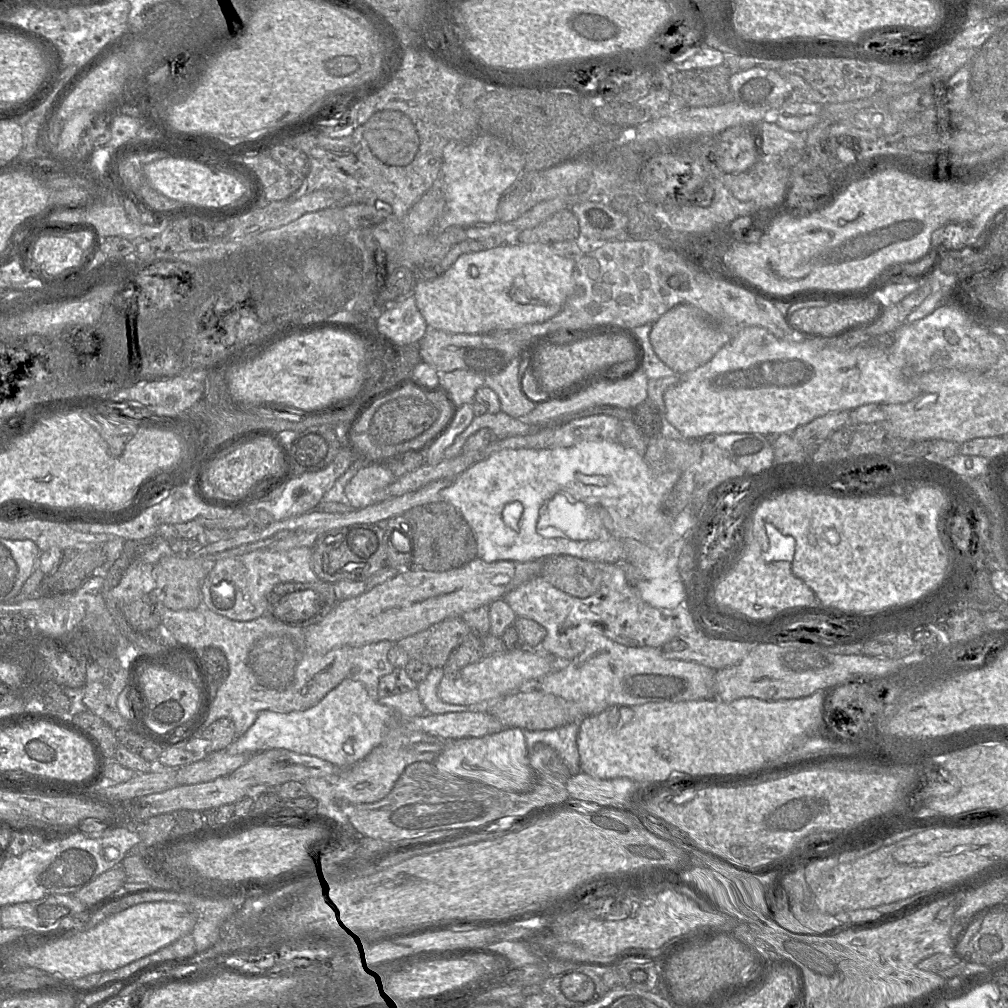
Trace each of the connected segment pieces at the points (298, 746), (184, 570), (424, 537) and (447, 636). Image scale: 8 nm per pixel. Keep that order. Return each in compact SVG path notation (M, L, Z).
M344 679L317 704L306 710L293 712L260 711L253 725L243 735L238 735L226 750L229 754L255 754L269 749L282 748L297 753L311 754L344 768L363 760L381 743L393 718L392 710L379 703L378 700L372 699L361 682Z
M165 556L154 564L155 589L146 596L152 596L171 610L189 610L202 606L202 583L214 566L215 557Z
M439 500L417 506L407 512L413 523L413 557L411 566L425 571L442 572L461 567L478 557L473 528L451 503Z
M453 617L396 643L411 659L421 661L431 668L444 667L451 653L469 633L470 628L464 619Z

